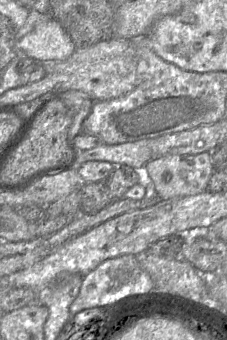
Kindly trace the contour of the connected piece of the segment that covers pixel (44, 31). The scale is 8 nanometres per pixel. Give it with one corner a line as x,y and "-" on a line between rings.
56,19
43,21
16,41
18,51
45,64
67,60
76,50
69,34

